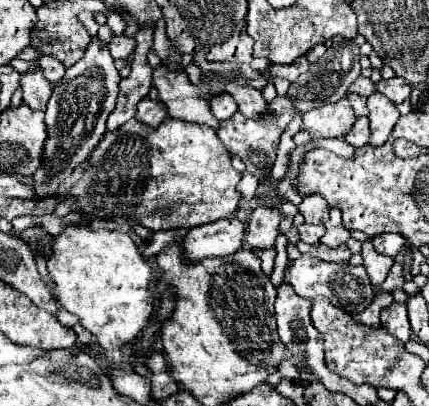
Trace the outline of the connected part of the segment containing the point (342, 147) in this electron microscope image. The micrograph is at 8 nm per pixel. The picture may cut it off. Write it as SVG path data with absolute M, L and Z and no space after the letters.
M321 139L319 143L309 143L305 145L305 149L315 149L315 147L323 147L327 151L333 151L335 155L339 157L345 157L345 159L351 159L353 153L355 153L355 147L351 147L345 139Z

